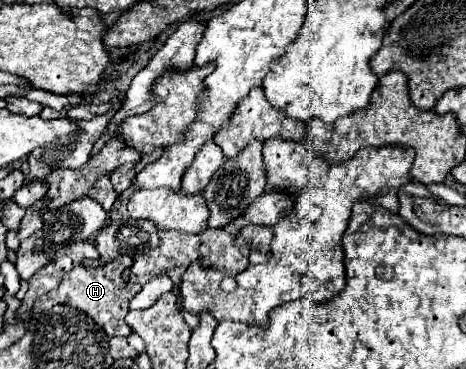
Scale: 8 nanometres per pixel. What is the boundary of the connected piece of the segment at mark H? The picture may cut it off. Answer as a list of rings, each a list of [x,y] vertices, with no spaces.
[[[123,254],[121,258],[117,258],[109,264],[97,266],[97,268],[85,268],[85,266],[73,268],[63,278],[59,288],[55,288],[55,292],[49,292],[47,296],[41,296],[35,302],[33,312],[43,312],[43,310],[49,310],[57,304],[69,304],[73,308],[79,308],[87,316],[91,316],[97,324],[101,324],[101,328],[107,332],[107,336],[125,336],[127,338],[131,334],[131,328],[125,324],[125,316],[129,312],[129,302],[141,290],[141,284],[131,282],[131,280],[123,280],[123,272],[127,268],[131,268],[131,264],[133,264],[131,256]]]

